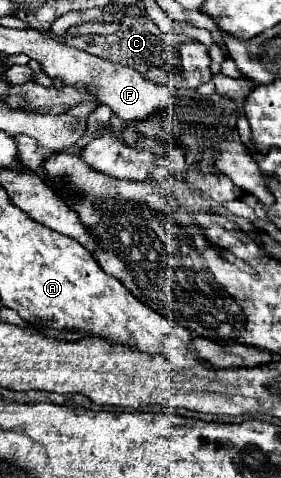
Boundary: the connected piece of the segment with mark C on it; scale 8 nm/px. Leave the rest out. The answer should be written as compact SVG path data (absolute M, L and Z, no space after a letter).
M124 16L120 20L120 30L108 36L78 36L78 38L64 38L64 42L72 48L80 48L84 52L90 52L94 56L106 58L110 62L130 66L138 70L144 78L150 78L150 82L158 82L164 86L174 86L174 88L198 88L200 84L208 82L212 78L210 72L210 54L208 48L198 42L190 40L186 36L176 36L176 48L172 48L172 36L162 34L160 28L148 20L146 16L142 18L130 18Z

